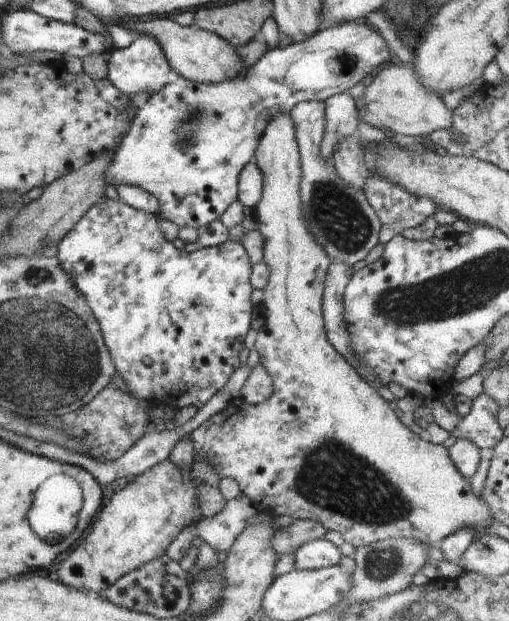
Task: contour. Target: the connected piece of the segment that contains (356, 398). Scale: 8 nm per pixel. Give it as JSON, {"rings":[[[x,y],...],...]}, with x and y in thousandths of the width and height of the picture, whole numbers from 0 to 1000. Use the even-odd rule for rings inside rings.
{"rings":[[[550,184],[538,187],[521,205],[517,221],[509,227],[509,237],[499,245],[497,258],[513,272],[517,282],[517,309],[505,333],[497,338],[509,359],[507,372],[517,385],[517,422],[530,432],[530,443],[519,467],[517,491],[523,496],[521,523],[507,531],[499,559],[511,572],[513,586],[523,593],[527,604],[536,614],[536,631],[523,646],[509,651],[489,651],[479,643],[468,643],[464,652],[452,649],[448,659],[424,671],[399,678],[371,705],[379,710],[385,734],[401,734],[434,768],[464,771],[475,794],[495,808],[507,826],[534,829],[566,829],[580,837],[617,837],[631,842],[640,855],[656,853],[670,858],[678,873],[690,874],[697,882],[721,879],[729,874],[758,866],[813,866],[837,878],[862,878],[864,873],[900,853],[929,850],[935,865],[943,860],[963,858],[961,849],[969,836],[955,805],[927,791],[923,773],[916,771],[890,749],[880,725],[868,715],[853,717],[849,712],[833,712],[821,699],[786,680],[764,654],[739,630],[739,623],[723,617],[705,601],[652,559],[644,549],[639,520],[635,515],[635,469],[640,438],[654,422],[642,404],[619,386],[607,374],[595,345],[595,327],[589,314],[589,293],[593,288],[591,253],[582,227],[580,208],[570,185]]]}

